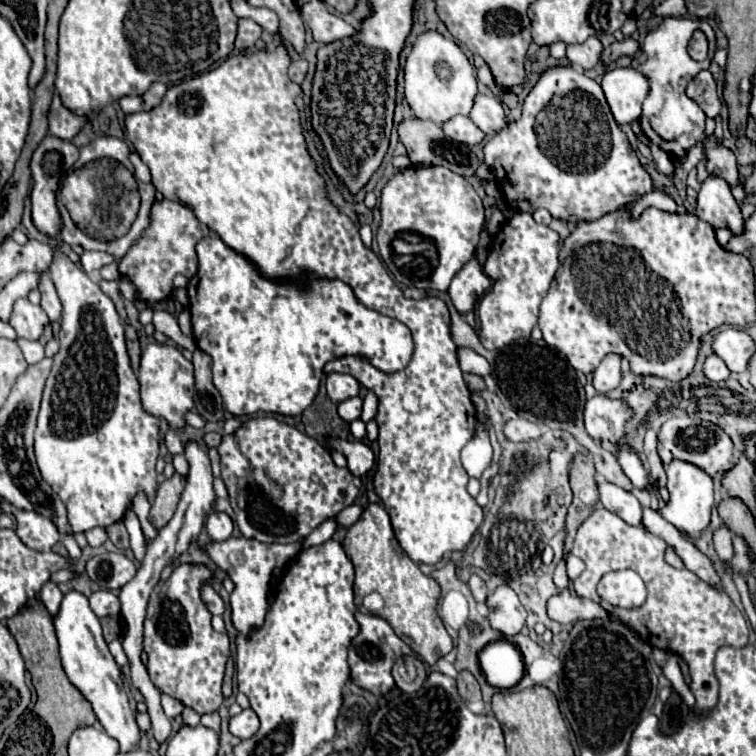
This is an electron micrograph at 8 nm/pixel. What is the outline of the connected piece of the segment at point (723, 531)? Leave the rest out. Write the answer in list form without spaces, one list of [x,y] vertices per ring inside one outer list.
[[[722,524],[722,526],[719,529],[716,529],[713,534],[715,550],[724,563],[727,563],[734,553],[732,535],[732,532],[725,524]]]

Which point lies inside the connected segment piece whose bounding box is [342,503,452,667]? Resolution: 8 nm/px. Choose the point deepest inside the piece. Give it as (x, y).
(410, 597)

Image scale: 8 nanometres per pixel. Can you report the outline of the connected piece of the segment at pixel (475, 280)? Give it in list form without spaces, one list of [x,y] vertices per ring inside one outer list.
[[[474,255],[454,275],[454,279],[448,287],[448,293],[450,293],[450,299],[456,305],[456,309],[464,315],[474,309],[474,303],[486,293],[488,287],[490,287],[490,279],[484,275],[484,271],[480,269],[480,263]]]

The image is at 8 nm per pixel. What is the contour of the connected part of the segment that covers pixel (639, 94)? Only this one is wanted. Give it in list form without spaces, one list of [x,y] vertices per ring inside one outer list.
[[[632,67],[610,69],[602,77],[602,89],[618,125],[638,121],[648,91],[644,75],[638,75]]]

